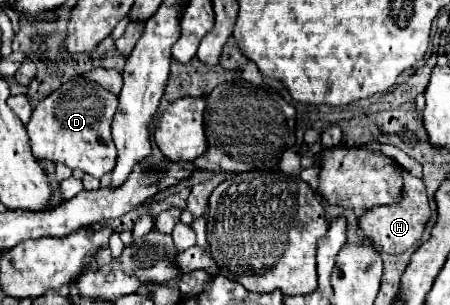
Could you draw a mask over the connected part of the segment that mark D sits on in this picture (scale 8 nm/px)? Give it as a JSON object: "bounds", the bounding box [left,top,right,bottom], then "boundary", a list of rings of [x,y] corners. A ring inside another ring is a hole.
{"bounds":[26,77,118,177],"boundary":[[[74,77],[60,89],[50,93],[34,109],[26,131],[30,137],[30,149],[36,159],[50,159],[64,163],[70,169],[82,169],[92,177],[110,173],[116,165],[116,147],[110,135],[110,123],[118,109],[118,97],[98,83],[84,77]]]}

